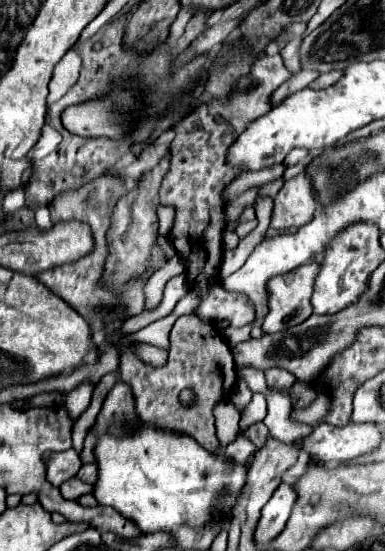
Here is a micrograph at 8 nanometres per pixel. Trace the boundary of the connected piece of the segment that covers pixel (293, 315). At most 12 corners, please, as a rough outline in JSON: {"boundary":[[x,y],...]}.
{"boundary":[[319,264],[299,266],[267,282],[265,334],[297,326],[311,316]]}

